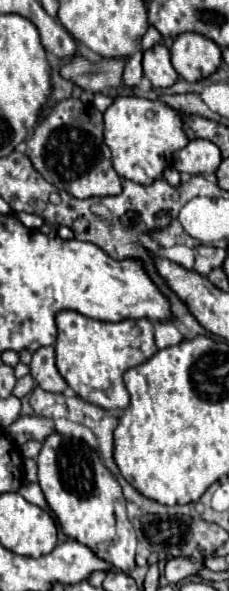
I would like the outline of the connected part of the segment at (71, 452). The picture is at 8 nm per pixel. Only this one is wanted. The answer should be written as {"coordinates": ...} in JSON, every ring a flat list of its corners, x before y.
{"coordinates":[[54,432,44,440,36,462,38,462,40,488,46,496,48,506,52,508,56,518,60,520,64,534,68,534,72,540,78,540,80,544,92,548,98,558,114,564,116,570,132,572,136,568,134,556,136,556,138,539,134,530,132,530,128,516,126,516,126,500,122,496,122,488,114,480,114,476,108,472,108,468,102,464,100,454,80,438,72,438,68,434]]}

